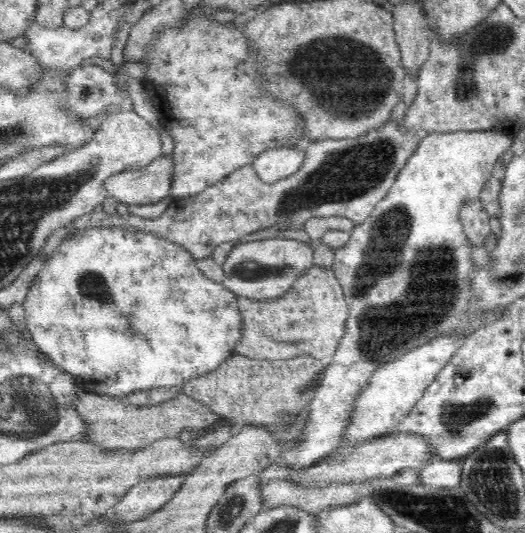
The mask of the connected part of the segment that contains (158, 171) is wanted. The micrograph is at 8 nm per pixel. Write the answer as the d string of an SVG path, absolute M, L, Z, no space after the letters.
M170 154L153 160L149 165L139 169L132 169L110 176L104 181L107 194L127 205L148 205L162 200L170 195L171 180L173 175L173 158Z

